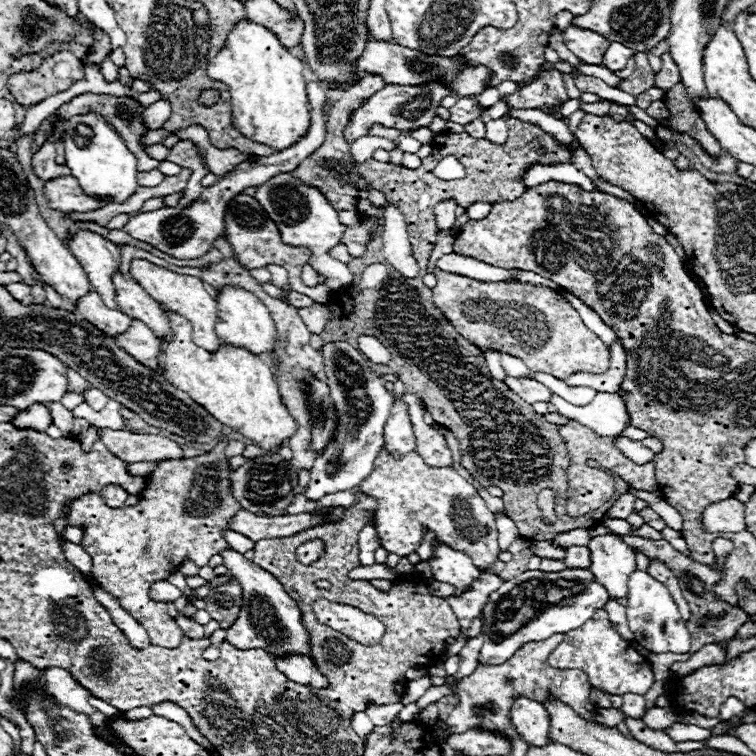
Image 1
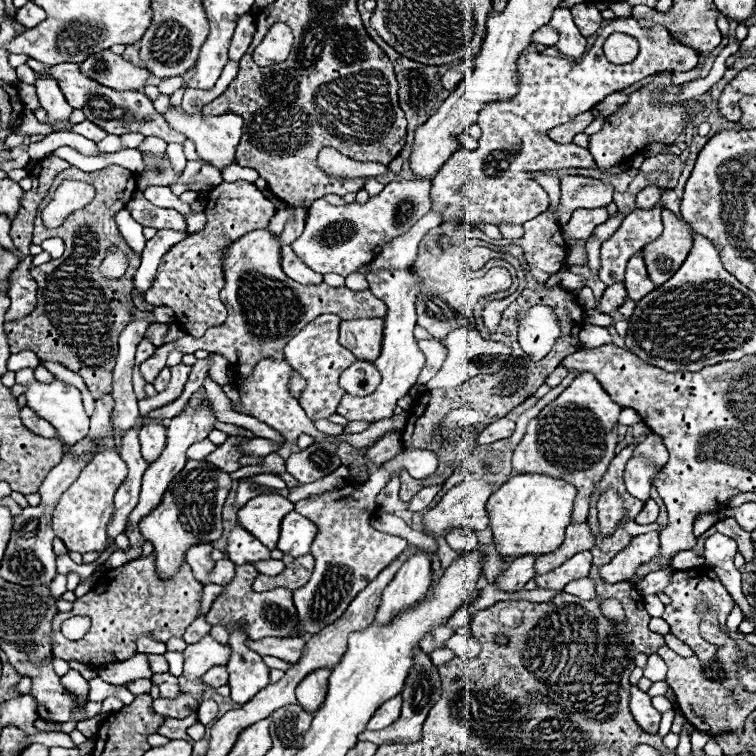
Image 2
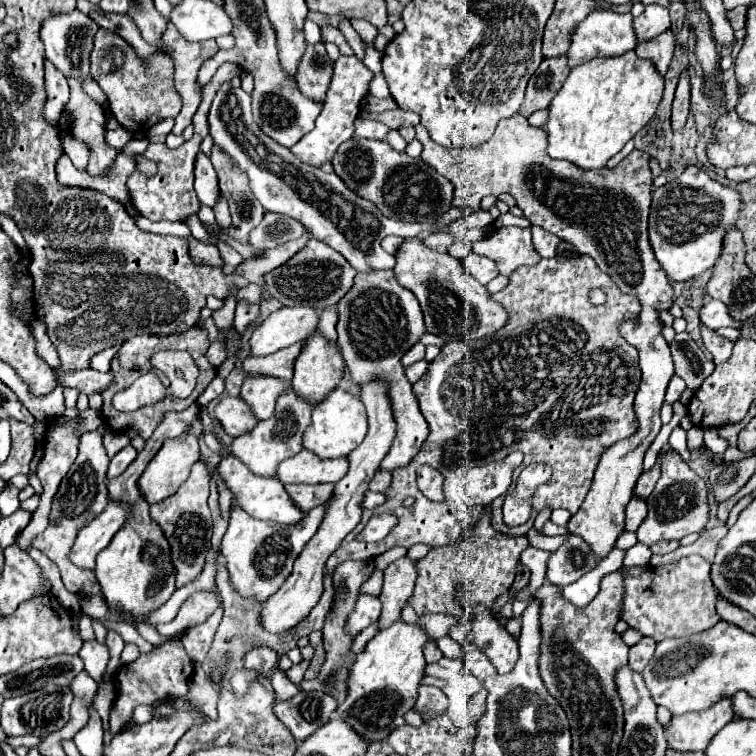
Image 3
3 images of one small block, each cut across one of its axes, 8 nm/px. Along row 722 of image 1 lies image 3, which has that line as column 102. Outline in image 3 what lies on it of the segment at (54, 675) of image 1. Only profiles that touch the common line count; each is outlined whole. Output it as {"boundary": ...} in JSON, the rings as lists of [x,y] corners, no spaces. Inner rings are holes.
{"boundary":[[[72,10],[70,14],[56,14],[50,20],[46,20],[42,24],[40,30],[40,38],[46,46],[46,58],[66,76],[82,76],[86,78],[84,90],[98,102],[104,102],[104,92],[100,90],[100,86],[90,78],[90,52],[92,52],[92,42],[94,42],[94,34],[98,32],[96,22],[90,20],[86,14],[80,14],[78,10]]]}

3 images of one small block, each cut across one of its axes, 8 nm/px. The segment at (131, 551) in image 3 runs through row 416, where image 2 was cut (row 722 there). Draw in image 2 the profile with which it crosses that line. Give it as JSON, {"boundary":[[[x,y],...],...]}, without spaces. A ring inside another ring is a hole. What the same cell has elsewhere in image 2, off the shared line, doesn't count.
{"boundary":[[[192,714],[190,718],[184,718],[184,720],[166,718],[164,724],[158,728],[158,734],[166,736],[166,738],[170,738],[170,740],[184,740],[184,738],[186,738],[188,742],[192,742],[190,736],[186,734],[186,730],[188,730],[194,722],[196,722],[196,716],[194,716],[194,714]]]}

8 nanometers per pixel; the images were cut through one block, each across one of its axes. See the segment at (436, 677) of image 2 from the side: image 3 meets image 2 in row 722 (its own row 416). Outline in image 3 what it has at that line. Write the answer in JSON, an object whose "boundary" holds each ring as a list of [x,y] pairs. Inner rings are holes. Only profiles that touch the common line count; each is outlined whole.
{"boundary":[[[392,270],[370,272],[368,276],[356,276],[352,292],[348,292],[348,296],[344,296],[338,304],[338,314],[338,346],[346,360],[346,368],[350,370],[352,382],[362,388],[378,378],[388,386],[392,416],[396,420],[396,436],[380,466],[388,472],[406,466],[428,436],[428,422],[420,414],[416,396],[412,396],[412,384],[400,364],[402,356],[422,338],[422,334],[426,334],[420,304],[412,292],[396,282]]]}

